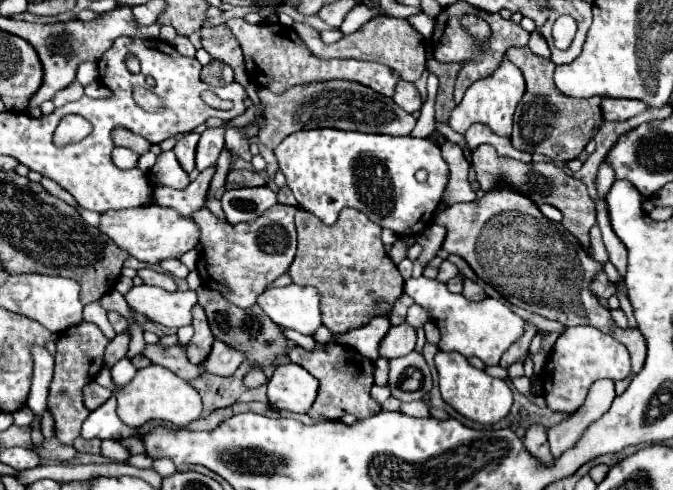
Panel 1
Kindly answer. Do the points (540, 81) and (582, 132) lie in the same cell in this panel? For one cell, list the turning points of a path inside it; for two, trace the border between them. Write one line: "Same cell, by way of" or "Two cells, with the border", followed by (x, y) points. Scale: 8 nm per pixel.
Same cell, by way of (563, 107)

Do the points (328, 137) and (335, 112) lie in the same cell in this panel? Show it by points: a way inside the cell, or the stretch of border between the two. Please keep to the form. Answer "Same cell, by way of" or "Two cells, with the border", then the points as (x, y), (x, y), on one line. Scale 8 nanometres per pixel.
Two cells, with the border (274, 151), (282, 143), (282, 140), (290, 136), (290, 134), (316, 128), (337, 128), (338, 130), (389, 134), (390, 136), (411, 135)

